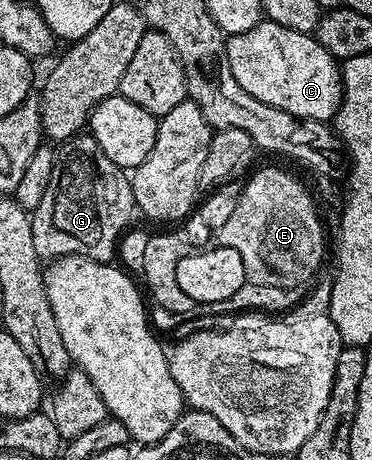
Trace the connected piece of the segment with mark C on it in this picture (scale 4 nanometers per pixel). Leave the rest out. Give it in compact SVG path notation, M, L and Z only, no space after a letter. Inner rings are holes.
M260 20L249 31L233 33L227 37L227 58L233 71L233 79L253 95L253 99L261 99L261 103L269 103L281 111L289 111L294 117L311 117L315 121L330 122L343 103L343 75L337 58L310 33L289 31L289 27L281 27L281 23Z

